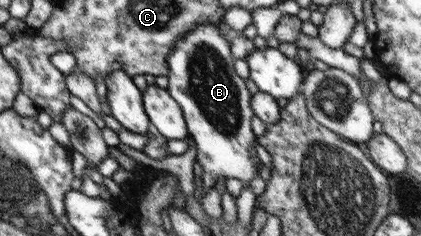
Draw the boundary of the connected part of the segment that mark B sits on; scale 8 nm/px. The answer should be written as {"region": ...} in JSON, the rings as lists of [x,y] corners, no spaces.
{"region":[[[200,23],[190,29],[182,40],[176,42],[175,48],[168,56],[169,74],[166,76],[168,78],[166,91],[180,106],[189,136],[196,142],[195,162],[202,166],[204,174],[201,177],[203,182],[201,188],[204,190],[214,188],[220,178],[236,178],[248,185],[249,181],[259,176],[258,166],[261,162],[255,151],[258,137],[251,127],[255,116],[250,106],[253,94],[246,88],[246,82],[236,74],[234,61],[234,56],[230,52],[230,42],[224,40],[219,25],[212,23]]]}

